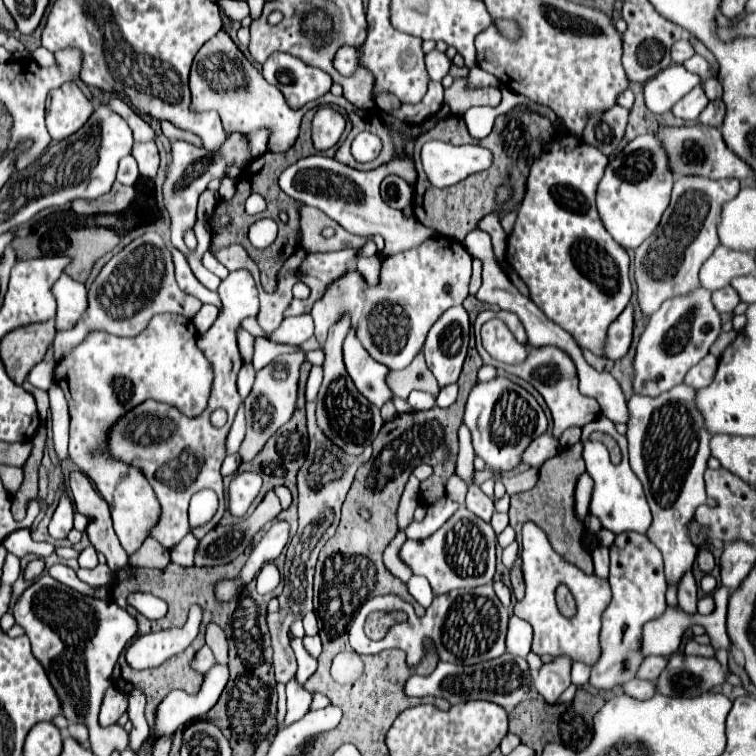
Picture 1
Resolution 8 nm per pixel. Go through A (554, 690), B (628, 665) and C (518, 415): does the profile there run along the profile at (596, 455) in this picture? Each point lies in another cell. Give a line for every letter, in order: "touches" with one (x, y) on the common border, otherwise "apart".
A: apart
B: touches (631, 531)
C: apart

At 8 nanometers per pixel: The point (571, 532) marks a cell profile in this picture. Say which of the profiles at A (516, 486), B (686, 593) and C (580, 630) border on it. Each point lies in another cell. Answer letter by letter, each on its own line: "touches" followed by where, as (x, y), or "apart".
A: touches (529, 488)
B: apart
C: touches (551, 546)

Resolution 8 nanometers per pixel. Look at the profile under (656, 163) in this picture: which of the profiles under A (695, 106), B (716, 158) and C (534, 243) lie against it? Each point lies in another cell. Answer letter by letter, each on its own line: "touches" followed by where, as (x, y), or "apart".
A: apart
B: touches (666, 155)
C: touches (598, 213)

